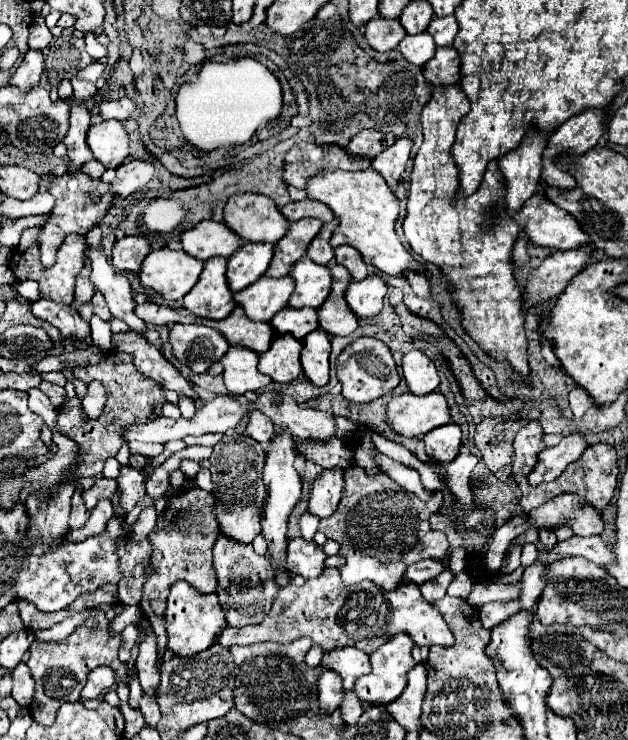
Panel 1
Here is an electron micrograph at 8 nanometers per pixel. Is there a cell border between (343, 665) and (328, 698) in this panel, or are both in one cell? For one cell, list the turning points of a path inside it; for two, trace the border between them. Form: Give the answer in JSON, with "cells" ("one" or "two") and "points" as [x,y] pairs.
{"cells":"two","points":[[321,668],[335,670],[335,672],[337,672],[337,674],[339,674],[339,676],[341,676],[342,678],[343,688],[346,693]]}

